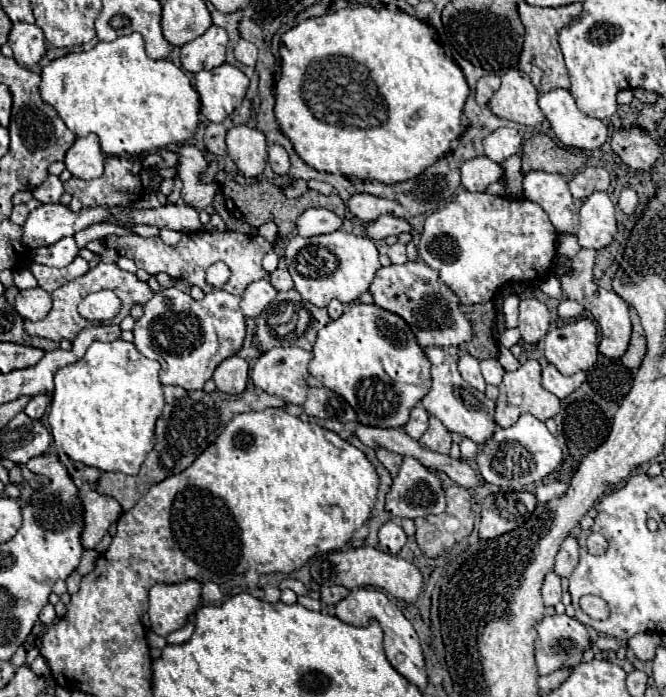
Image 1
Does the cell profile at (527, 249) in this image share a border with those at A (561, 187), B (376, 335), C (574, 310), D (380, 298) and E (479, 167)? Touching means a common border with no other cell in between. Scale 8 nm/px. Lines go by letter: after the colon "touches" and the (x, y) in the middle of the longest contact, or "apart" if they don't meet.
A: touches (545, 212)
B: apart
C: apart
D: touches (440, 279)
E: touches (472, 191)

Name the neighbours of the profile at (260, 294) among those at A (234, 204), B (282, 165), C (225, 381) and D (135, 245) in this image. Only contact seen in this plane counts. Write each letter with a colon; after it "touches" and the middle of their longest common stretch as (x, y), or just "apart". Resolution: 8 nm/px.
A: apart
B: apart
C: apart
D: touches (250, 283)

